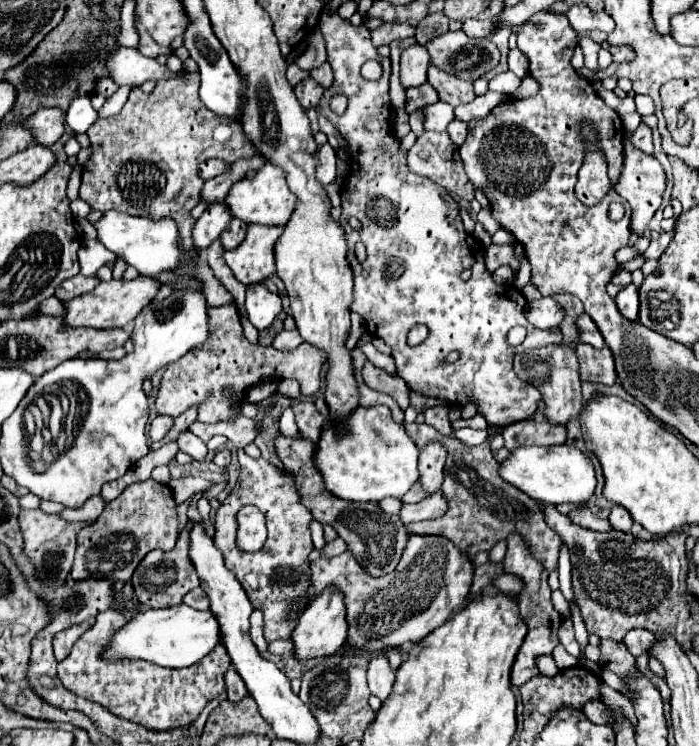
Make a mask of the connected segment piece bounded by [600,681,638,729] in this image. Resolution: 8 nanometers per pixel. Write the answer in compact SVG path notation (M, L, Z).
M602 681L600 692L602 695L601 696L602 702L610 708L620 709L623 715L627 719L629 719L633 727L636 729L638 722L634 713L632 702L626 696L615 691Z

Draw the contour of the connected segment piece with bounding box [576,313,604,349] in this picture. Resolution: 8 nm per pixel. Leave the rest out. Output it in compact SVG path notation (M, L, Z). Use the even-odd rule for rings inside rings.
M582 313L582 315L576 319L576 327L578 327L578 331L580 331L580 341L582 341L582 343L588 343L588 345L592 345L592 347L596 347L596 349L602 349L602 347L604 347L604 339L602 339L598 327L594 325L594 321L592 321L588 315Z

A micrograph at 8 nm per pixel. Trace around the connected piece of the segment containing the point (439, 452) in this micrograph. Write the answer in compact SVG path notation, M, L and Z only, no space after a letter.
M430 443L420 451L420 487L426 491L426 495L432 495L440 491L442 481L444 481L444 461L446 461L446 451L438 443Z

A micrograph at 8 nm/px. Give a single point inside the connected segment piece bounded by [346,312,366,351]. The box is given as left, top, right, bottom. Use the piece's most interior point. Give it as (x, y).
(356, 328)

